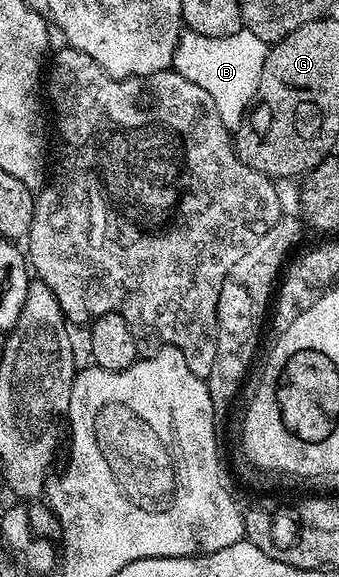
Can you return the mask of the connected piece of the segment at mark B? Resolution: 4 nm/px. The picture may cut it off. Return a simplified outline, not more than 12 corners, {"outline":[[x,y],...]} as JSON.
{"outline":[[245,28],[186,32],[173,69],[237,128],[258,97],[267,43]]}

